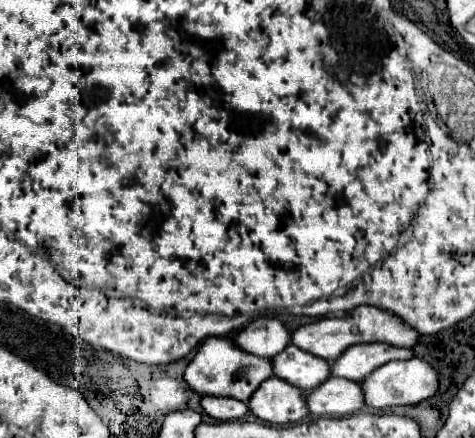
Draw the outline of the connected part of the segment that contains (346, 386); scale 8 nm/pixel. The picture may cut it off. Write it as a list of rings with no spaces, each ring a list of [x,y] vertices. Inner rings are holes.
[[[328,378],[306,396],[306,408],[312,416],[346,416],[364,408],[364,392],[356,382]]]

